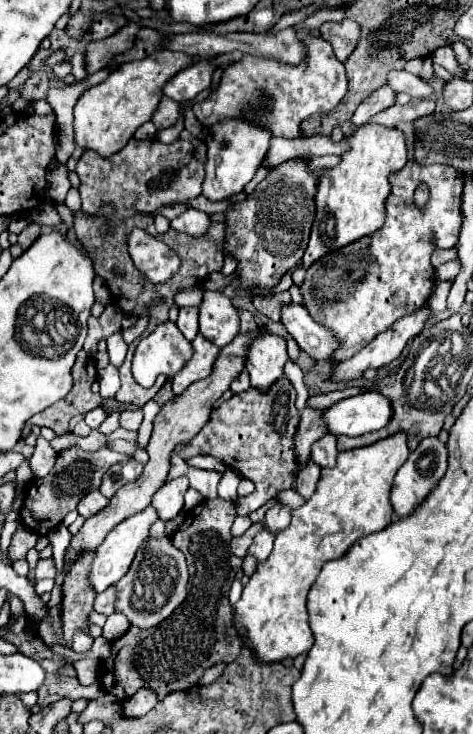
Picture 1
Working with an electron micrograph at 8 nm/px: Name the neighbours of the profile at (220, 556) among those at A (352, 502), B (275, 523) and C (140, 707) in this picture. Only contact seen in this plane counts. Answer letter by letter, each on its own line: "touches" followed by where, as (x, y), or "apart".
A: touches (232, 621)
B: apart
C: touches (139, 689)

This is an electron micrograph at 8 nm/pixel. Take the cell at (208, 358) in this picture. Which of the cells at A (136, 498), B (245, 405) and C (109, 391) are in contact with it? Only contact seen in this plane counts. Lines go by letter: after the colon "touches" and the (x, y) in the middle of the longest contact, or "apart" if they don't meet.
A: touches (203, 378)
B: apart
C: apart

